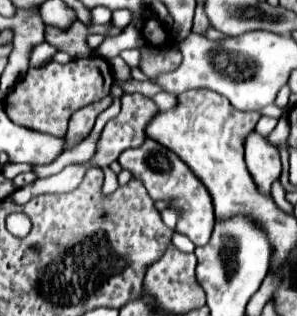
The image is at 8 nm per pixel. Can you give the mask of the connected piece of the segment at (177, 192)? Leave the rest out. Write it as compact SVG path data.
M147 137L143 141L143 145L123 151L119 155L119 163L123 169L129 169L133 173L133 177L139 177L145 183L149 195L155 201L169 199L169 201L173 201L173 207L183 211L181 219L177 221L177 227L175 227L177 233L187 235L193 243L207 243L209 241L209 235L211 235L213 223L215 223L211 195L201 185L201 179L171 149L167 149L161 143L155 143L153 139Z

